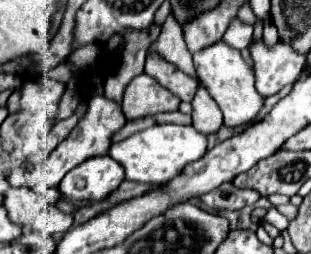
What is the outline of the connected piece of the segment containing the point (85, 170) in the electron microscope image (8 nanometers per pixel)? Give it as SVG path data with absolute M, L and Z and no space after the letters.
M96 156L76 166L60 182L60 192L72 200L106 200L124 182L124 168L110 156Z

